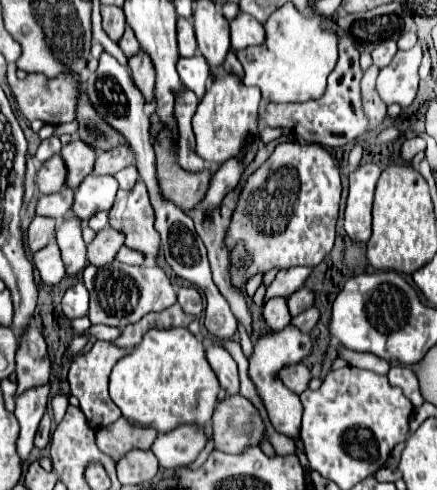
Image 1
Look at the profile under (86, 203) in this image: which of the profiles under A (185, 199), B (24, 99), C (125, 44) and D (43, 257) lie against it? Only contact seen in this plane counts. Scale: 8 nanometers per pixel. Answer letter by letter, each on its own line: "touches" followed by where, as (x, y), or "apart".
A: apart
B: apart
C: apart
D: apart

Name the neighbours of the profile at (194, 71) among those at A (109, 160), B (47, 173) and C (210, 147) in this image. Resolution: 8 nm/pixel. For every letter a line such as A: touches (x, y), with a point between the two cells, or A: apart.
A: apart
B: apart
C: touches (205, 91)

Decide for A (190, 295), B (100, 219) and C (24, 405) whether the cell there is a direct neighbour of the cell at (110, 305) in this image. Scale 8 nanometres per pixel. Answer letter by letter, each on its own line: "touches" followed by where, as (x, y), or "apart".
A: touches (176, 295)
B: apart
C: apart

